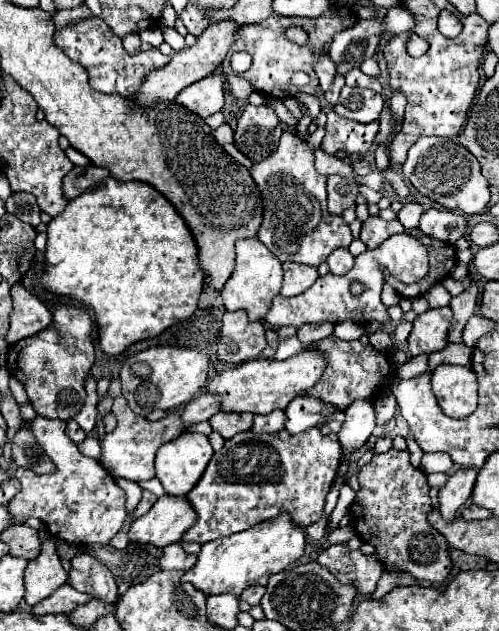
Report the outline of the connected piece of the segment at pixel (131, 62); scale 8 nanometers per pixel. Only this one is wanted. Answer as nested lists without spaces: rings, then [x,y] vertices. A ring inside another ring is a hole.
[[[97,16],[71,22],[65,28],[55,30],[53,40],[71,60],[85,66],[85,70],[89,72],[91,88],[105,94],[119,94],[129,98],[141,86],[141,80],[145,78],[145,74],[149,74],[149,70],[167,64],[167,56],[161,54],[157,48],[151,48],[147,52],[141,50],[137,54],[127,54],[121,44],[121,38],[117,38],[111,32],[111,28]]]

